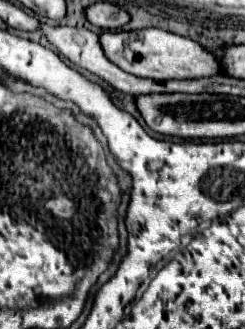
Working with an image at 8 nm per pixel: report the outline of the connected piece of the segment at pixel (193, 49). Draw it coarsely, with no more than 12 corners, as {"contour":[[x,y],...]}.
{"contour":[[104,31],[104,55],[154,81],[218,75],[196,41],[162,31]]}

